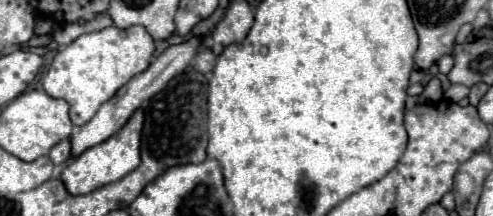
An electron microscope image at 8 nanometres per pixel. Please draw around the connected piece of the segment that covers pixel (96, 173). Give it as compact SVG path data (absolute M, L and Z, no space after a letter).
M138 108L130 120L114 134L110 136L106 142L88 148L86 152L82 152L78 158L70 160L60 178L66 184L70 194L88 194L108 182L116 182L118 178L126 176L128 172L132 172L138 164L140 164L140 136L142 136L142 126L144 126L144 110Z

